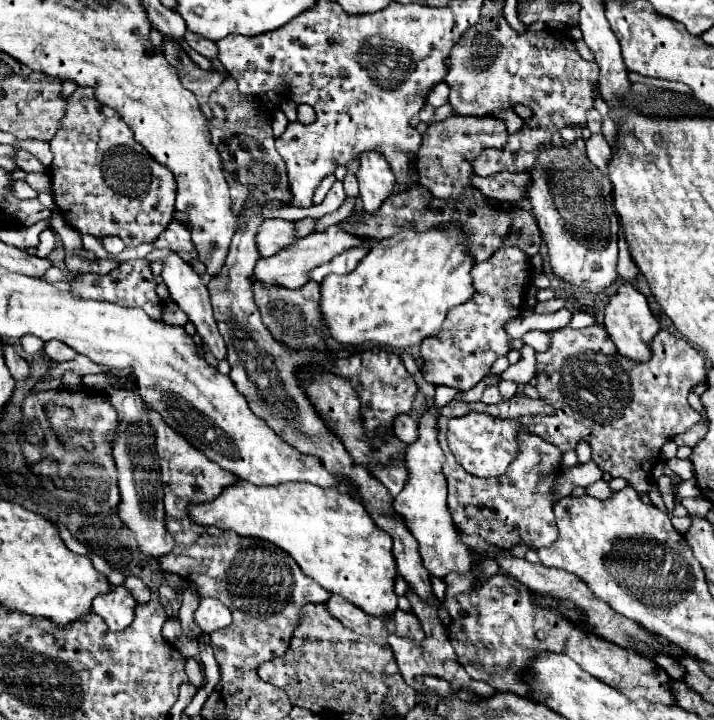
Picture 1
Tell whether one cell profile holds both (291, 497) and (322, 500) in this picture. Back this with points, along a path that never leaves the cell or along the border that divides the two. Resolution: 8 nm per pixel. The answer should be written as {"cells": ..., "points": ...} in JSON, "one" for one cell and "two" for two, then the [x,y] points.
{"cells":"one","points":[[307,495]]}

